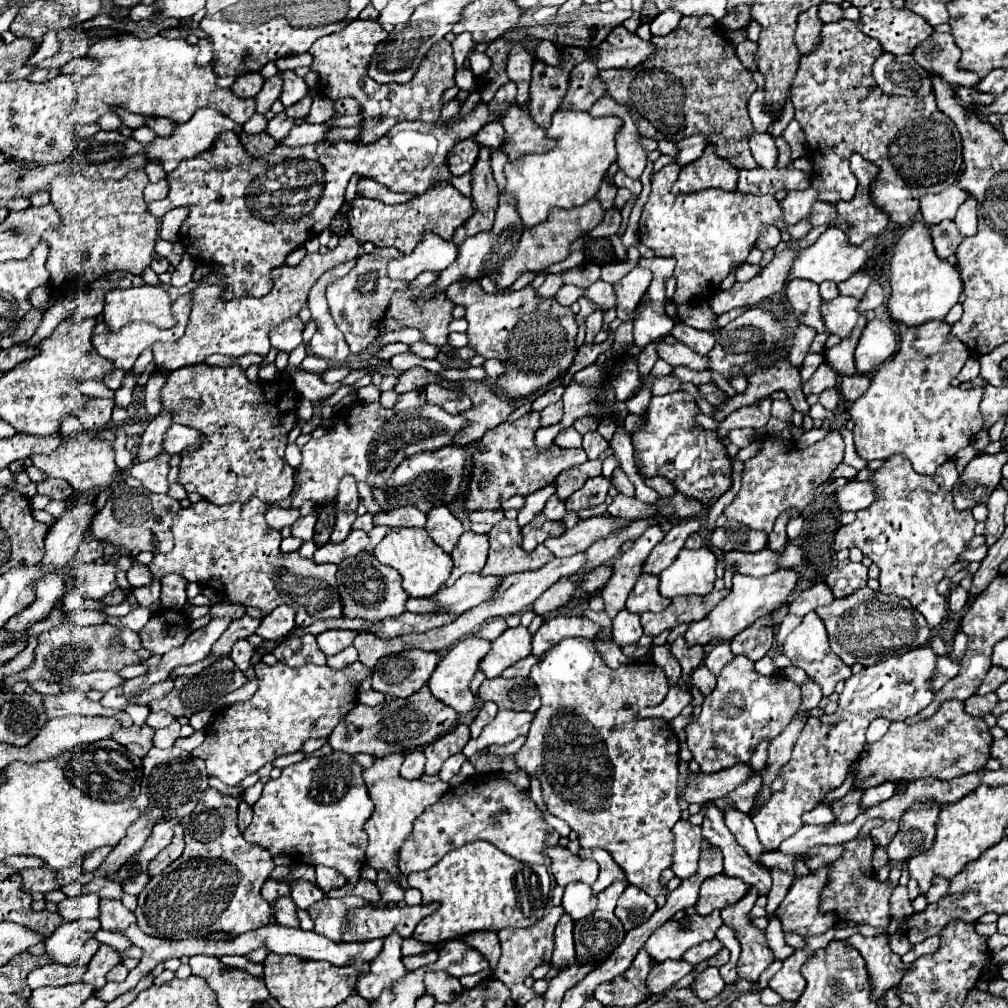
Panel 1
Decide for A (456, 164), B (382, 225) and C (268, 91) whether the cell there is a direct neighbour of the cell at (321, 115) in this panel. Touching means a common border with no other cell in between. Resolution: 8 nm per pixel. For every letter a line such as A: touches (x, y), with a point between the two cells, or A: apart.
A: apart
B: apart
C: apart

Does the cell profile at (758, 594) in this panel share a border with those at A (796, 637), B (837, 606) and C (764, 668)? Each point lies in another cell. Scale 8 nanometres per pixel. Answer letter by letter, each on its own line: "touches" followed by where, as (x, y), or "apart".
A: apart
B: apart
C: apart

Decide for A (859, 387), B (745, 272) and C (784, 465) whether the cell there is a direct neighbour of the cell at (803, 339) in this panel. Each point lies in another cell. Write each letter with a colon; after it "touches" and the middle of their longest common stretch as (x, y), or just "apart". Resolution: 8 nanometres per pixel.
A: apart
B: apart
C: apart

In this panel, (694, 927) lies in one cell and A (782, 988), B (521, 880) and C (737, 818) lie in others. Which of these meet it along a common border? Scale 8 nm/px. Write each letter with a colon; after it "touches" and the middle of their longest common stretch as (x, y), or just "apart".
A: apart
B: apart
C: apart

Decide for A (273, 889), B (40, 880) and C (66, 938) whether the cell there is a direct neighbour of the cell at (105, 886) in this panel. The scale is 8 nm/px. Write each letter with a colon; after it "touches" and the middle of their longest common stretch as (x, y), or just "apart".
A: apart
B: apart
C: apart

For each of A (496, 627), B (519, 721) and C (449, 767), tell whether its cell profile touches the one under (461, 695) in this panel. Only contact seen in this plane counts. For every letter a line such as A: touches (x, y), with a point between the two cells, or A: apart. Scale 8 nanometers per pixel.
A: touches (483, 637)
B: apart
C: apart

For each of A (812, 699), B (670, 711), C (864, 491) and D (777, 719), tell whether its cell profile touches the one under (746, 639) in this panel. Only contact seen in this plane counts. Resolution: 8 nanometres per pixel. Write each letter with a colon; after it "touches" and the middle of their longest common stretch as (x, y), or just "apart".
A: apart
B: apart
C: apart
D: touches (745, 656)

